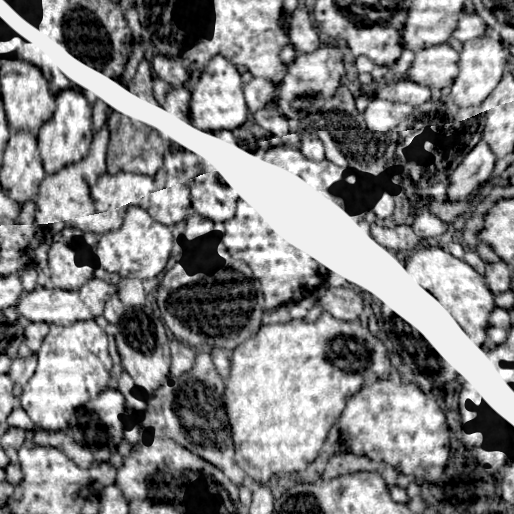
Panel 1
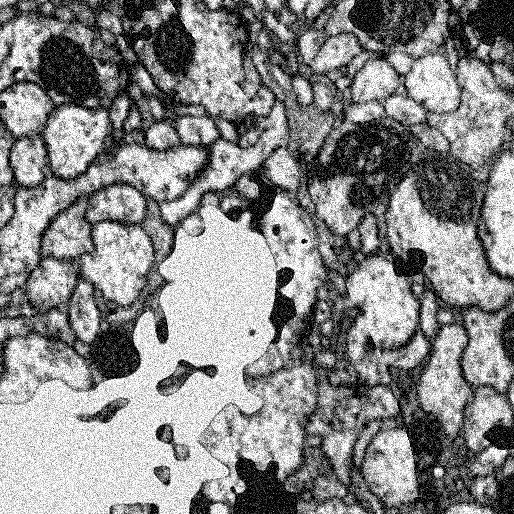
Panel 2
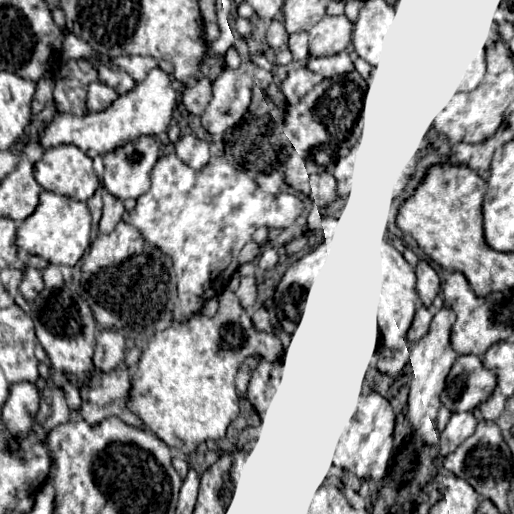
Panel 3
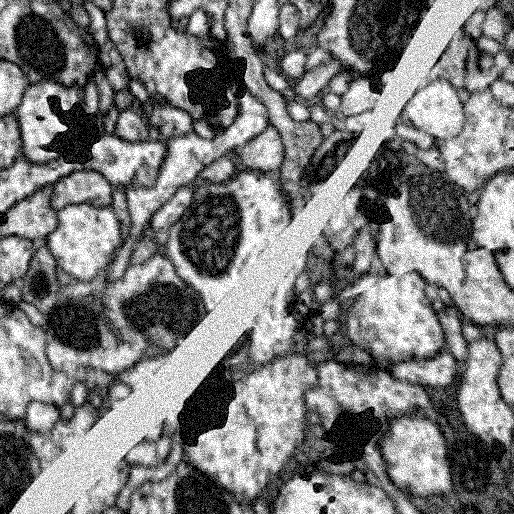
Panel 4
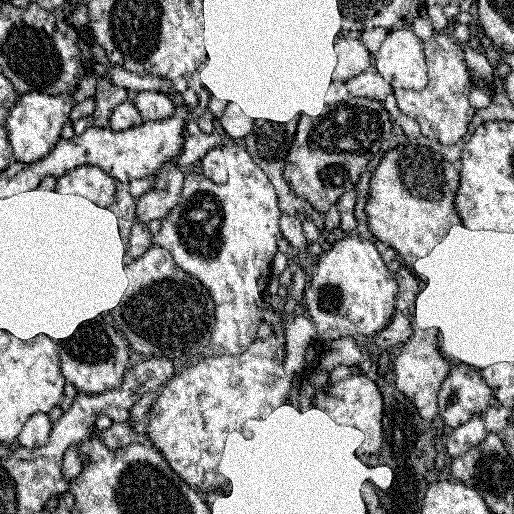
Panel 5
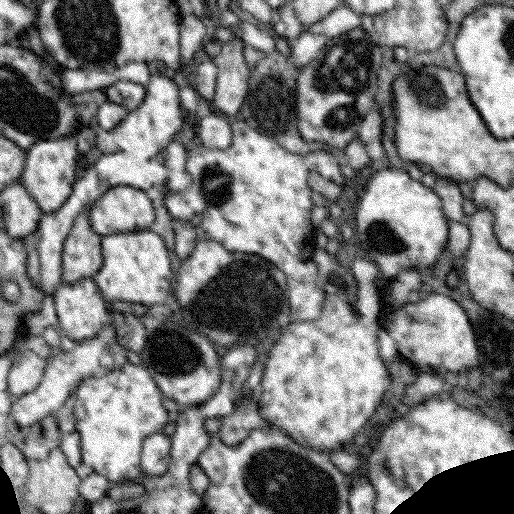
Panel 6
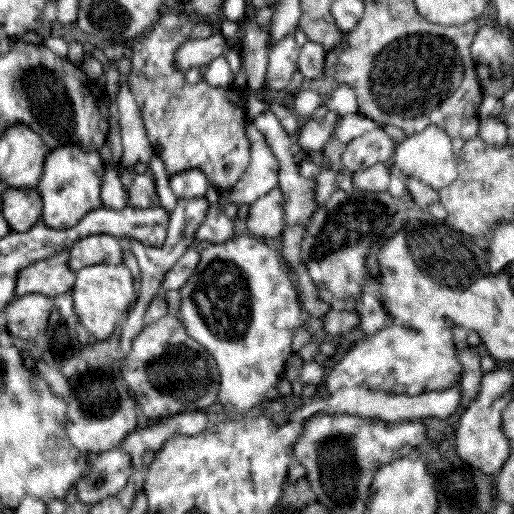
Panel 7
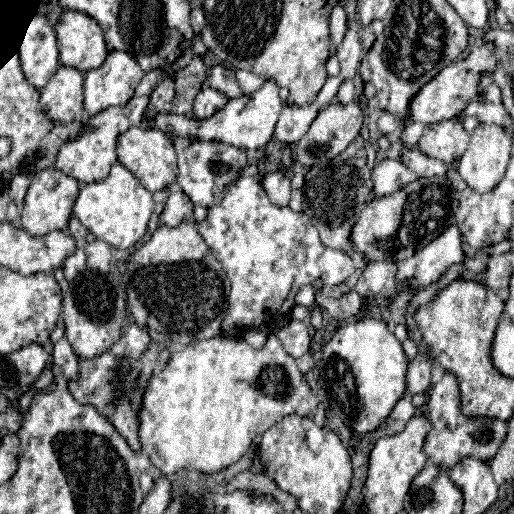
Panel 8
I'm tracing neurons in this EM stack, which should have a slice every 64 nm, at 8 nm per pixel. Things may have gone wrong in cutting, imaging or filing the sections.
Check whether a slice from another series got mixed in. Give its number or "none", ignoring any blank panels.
none

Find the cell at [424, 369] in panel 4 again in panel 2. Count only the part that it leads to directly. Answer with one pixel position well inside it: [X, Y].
[409, 356]

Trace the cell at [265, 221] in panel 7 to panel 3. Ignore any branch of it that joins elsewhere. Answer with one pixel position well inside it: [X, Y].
[232, 89]

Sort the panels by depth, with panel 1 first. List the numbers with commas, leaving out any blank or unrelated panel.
1, 8, 3, 6, 5, 2, 4, 7

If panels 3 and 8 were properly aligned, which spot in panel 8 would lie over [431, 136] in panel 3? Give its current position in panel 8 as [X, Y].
[454, 232]

